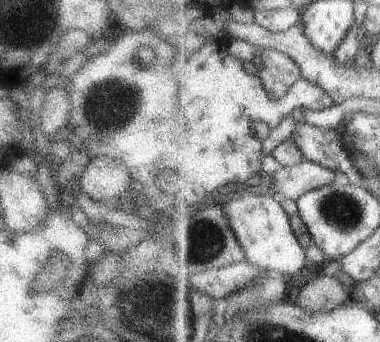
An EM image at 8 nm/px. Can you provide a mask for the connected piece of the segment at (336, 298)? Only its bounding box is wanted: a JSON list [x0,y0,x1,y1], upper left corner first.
[298,277,353,313]

